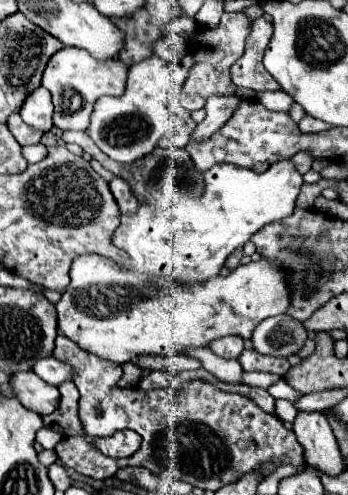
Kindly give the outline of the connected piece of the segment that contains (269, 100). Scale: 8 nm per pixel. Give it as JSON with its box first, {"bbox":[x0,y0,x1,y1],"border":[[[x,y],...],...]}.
{"bbox":[258,91,294,113],"border":[[[284,91],[258,93],[258,101],[270,111],[284,111],[284,113],[288,113],[292,103],[294,103],[294,99],[290,95],[286,95]]]}

